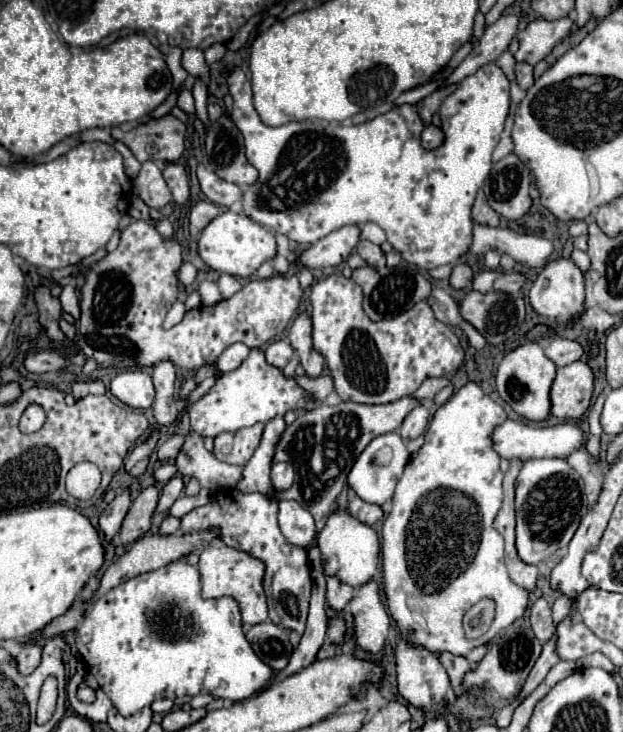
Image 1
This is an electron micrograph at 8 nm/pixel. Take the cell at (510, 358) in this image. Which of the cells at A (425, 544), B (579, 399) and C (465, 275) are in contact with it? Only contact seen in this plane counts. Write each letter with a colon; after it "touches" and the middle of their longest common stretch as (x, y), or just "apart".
A: touches (502, 403)
B: touches (549, 392)
C: apart

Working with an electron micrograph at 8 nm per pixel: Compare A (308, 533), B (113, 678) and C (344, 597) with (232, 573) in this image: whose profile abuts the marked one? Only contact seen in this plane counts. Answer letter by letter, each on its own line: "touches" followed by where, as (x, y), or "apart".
A: apart
B: touches (219, 597)
C: apart

